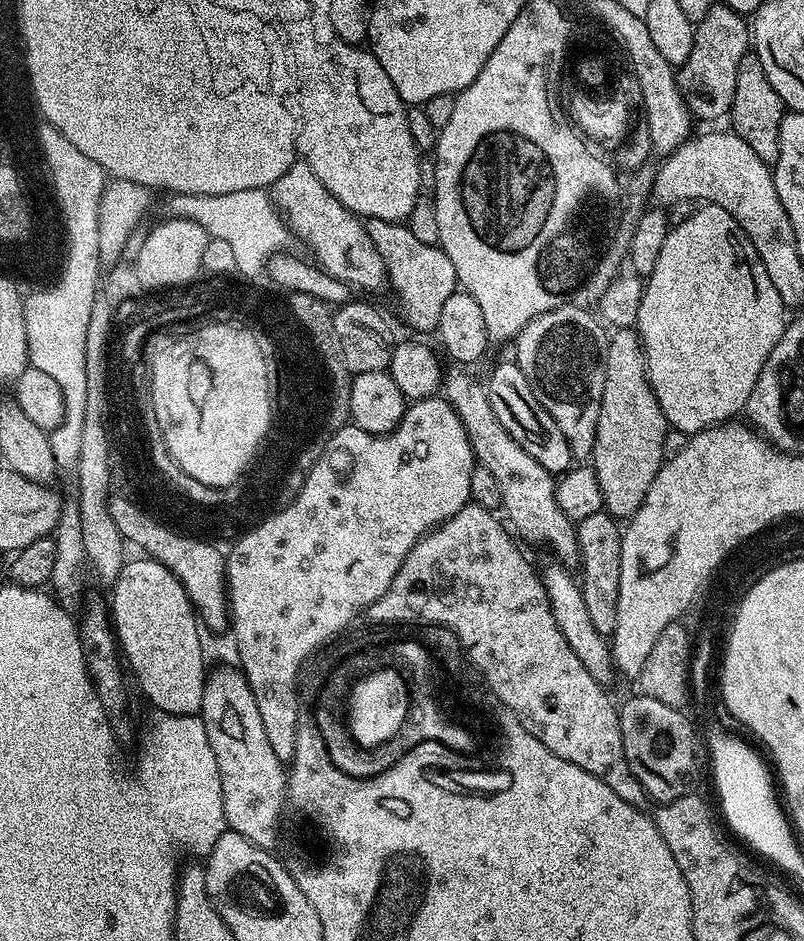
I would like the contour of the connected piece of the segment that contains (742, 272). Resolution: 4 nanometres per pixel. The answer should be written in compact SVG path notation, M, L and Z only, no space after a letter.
M701 203L681 225L669 227L658 262L643 286L634 328L644 345L644 361L654 398L658 398L658 406L669 425L695 434L739 417L748 405L766 358L770 358L770 350L778 346L786 323L782 298L770 283L766 266L762 266L758 250L754 250L742 226L722 206Z

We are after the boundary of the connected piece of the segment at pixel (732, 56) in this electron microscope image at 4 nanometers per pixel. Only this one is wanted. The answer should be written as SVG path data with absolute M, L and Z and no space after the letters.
M714 2L706 18L694 28L694 42L690 58L679 65L676 83L688 103L688 111L697 121L727 117L732 111L734 86L738 86L738 62L750 52L750 24L741 13L722 2Z

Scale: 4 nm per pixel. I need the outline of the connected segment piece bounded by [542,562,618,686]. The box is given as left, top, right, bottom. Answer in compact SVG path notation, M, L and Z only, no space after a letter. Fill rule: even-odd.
M551 562L542 568L542 579L544 589L548 592L550 606L554 610L554 622L558 622L558 630L562 630L562 638L570 642L570 650L578 654L582 666L590 670L590 678L605 686L611 685L612 679L617 679L618 673L612 662L612 645L609 637L598 634L594 622L590 618L586 598L581 581L571 576L569 569L563 563ZM568 571L568 572L567 572Z

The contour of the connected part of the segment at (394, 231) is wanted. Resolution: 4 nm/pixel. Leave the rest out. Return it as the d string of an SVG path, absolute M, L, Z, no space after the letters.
M368 220L366 224L370 238L382 254L388 271L388 284L400 299L400 312L408 319L412 328L420 332L435 333L442 306L452 292L457 291L454 262L446 258L443 248L435 243L419 240L417 233L407 223L394 220Z

